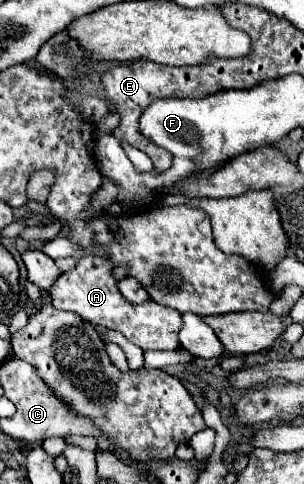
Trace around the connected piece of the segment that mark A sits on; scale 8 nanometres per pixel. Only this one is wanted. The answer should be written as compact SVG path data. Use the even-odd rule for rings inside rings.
M95 255L81 257L73 271L61 273L59 279L51 285L49 293L51 293L53 305L63 311L73 311L95 325L123 333L131 343L135 343L143 351L147 351L147 349L177 351L179 349L177 335L181 329L181 313L171 307L163 307L151 299L145 303L139 303L139 305L129 303L119 293L119 289L115 285L117 281L111 277L111 269L113 269L113 265L109 261L105 261L103 257L95 257Z

